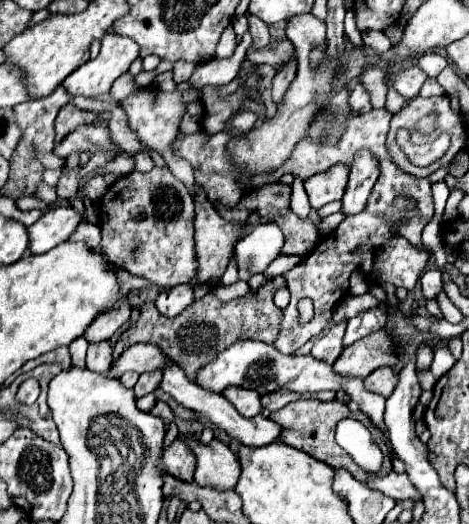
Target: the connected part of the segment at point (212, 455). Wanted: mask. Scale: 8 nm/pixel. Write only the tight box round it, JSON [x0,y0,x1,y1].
[184,439,240,489]

